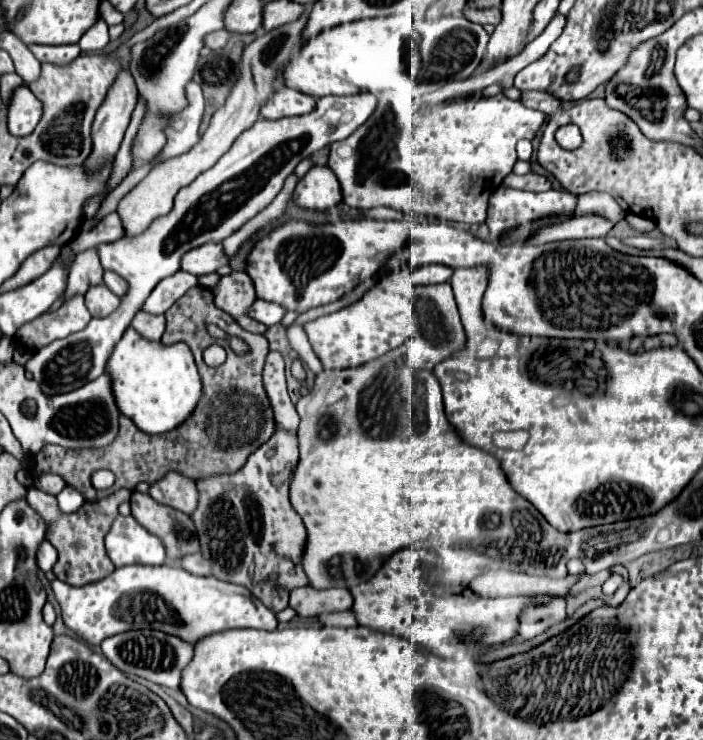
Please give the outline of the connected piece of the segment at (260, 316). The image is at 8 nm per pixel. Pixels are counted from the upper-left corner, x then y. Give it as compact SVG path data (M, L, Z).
M257 300L251 310L249 310L249 316L259 320L261 324L265 326L273 326L273 324L279 324L283 320L283 316L287 314L285 308L277 306L275 302L265 302L265 300Z

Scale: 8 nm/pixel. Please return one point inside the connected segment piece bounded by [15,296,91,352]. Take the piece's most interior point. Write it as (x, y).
(72, 316)

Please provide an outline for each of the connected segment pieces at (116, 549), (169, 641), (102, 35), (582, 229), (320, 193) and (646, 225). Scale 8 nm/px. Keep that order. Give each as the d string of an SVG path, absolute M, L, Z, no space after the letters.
M117 516L105 536L105 548L115 566L151 564L161 566L167 560L165 544L149 534L133 516Z
M129 630L123 634L109 636L101 642L101 650L107 656L109 662L113 662L121 672L135 674L141 678L147 678L159 686L167 688L179 688L181 686L181 674L187 662L193 660L193 646L183 642L177 636L157 632L157 630Z
M105 20L93 24L78 42L81 51L85 53L101 52L107 44L109 44L109 34Z
M571 216L559 224L537 230L529 238L529 244L545 244L551 240L567 240L567 238L603 238L611 228L613 224L599 216Z
M315 166L311 168L297 184L293 192L295 206L303 210L315 210L325 212L337 204L341 204L343 194L339 180L327 166Z
M627 214L625 220L629 222L629 226L641 234L647 234L651 230L655 230L655 224L649 220L649 218L643 218L643 216L637 216L637 214Z

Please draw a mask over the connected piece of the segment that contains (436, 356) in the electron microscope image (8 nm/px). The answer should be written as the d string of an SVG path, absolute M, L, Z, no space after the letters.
M449 282L417 286L415 314L417 314L417 338L405 344L405 358L413 370L431 370L435 364L445 360L455 350L465 348L467 336L465 336L465 328L461 324Z

